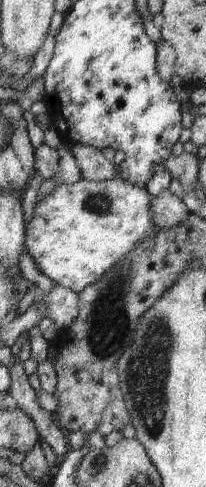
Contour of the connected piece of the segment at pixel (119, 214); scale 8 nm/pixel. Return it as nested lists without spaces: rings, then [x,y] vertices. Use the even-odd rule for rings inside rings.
[[[120,178],[107,181],[80,179],[75,183],[50,186],[50,193],[35,199],[33,218],[25,220],[24,252],[32,256],[36,268],[48,276],[56,285],[66,287],[75,293],[83,291],[145,238],[156,234],[156,223],[152,220],[146,188],[133,185]]]

